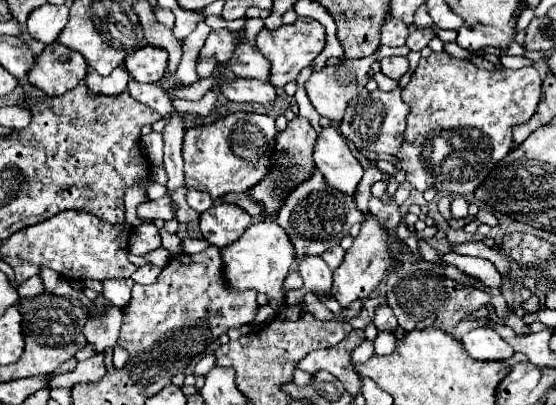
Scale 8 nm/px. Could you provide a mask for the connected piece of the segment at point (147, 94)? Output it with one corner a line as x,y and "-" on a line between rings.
129,80
129,86
127,86
129,94
143,102
145,106
149,108
155,108
161,116
167,116
167,114
173,114
173,106
171,106
171,98
167,96
167,92
163,92
157,84
139,84
135,80

